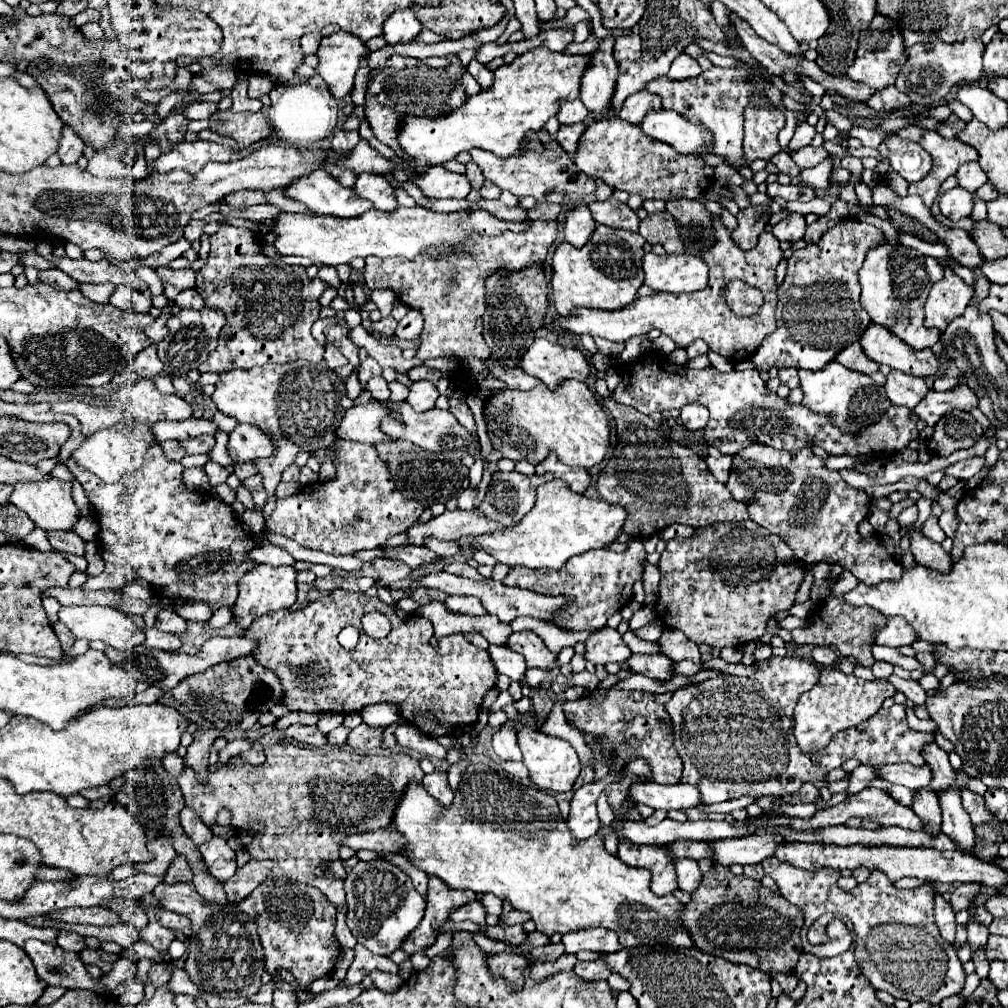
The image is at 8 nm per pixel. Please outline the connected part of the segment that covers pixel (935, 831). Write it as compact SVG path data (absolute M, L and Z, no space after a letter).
M925 788L915 794L915 800L911 804L911 810L923 820L923 830L931 836L941 834L941 806L939 798L933 792L927 792Z

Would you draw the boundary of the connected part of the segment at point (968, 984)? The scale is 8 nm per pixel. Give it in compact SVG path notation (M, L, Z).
M975 972L966 976L965 986L960 993L963 999L963 1002L960 1007L965 1005L967 998L974 992L979 983L980 983L980 978Z

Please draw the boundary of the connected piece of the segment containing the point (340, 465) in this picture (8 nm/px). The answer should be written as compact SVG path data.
M335 440L337 476L333 480L315 482L297 494L277 500L273 514L265 526L273 534L287 536L305 548L327 554L355 554L381 546L387 538L401 534L403 528L417 524L423 504L407 500L393 484L389 466L383 462L373 444Z

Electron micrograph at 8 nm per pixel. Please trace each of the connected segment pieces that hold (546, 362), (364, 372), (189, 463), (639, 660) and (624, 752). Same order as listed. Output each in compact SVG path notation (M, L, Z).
M537 338L521 360L521 368L539 378L547 388L557 388L563 380L589 378L591 364L585 354L575 346L559 346L549 340Z
M373 358L363 360L357 370L359 370L359 380L361 380L363 386L367 384L367 380L369 380L371 376L381 376L381 366L379 366L377 360L373 360Z
M208 454L203 455L186 455L182 460L181 464L185 468L191 468L195 466L204 467L205 464L210 460L210 457Z
M633 654L631 660L627 660L627 666L633 674L657 678L657 680L671 680L673 678L673 666L675 662L667 658L665 654L653 654L653 656L641 656Z
M603 690L599 700L593 700L589 694L573 702L563 702L565 718L583 734L605 736L609 742L611 756L631 762L643 758L651 772L653 782L657 784L677 784L681 778L683 762L673 746L673 724L665 706L655 702L651 692L641 690Z

